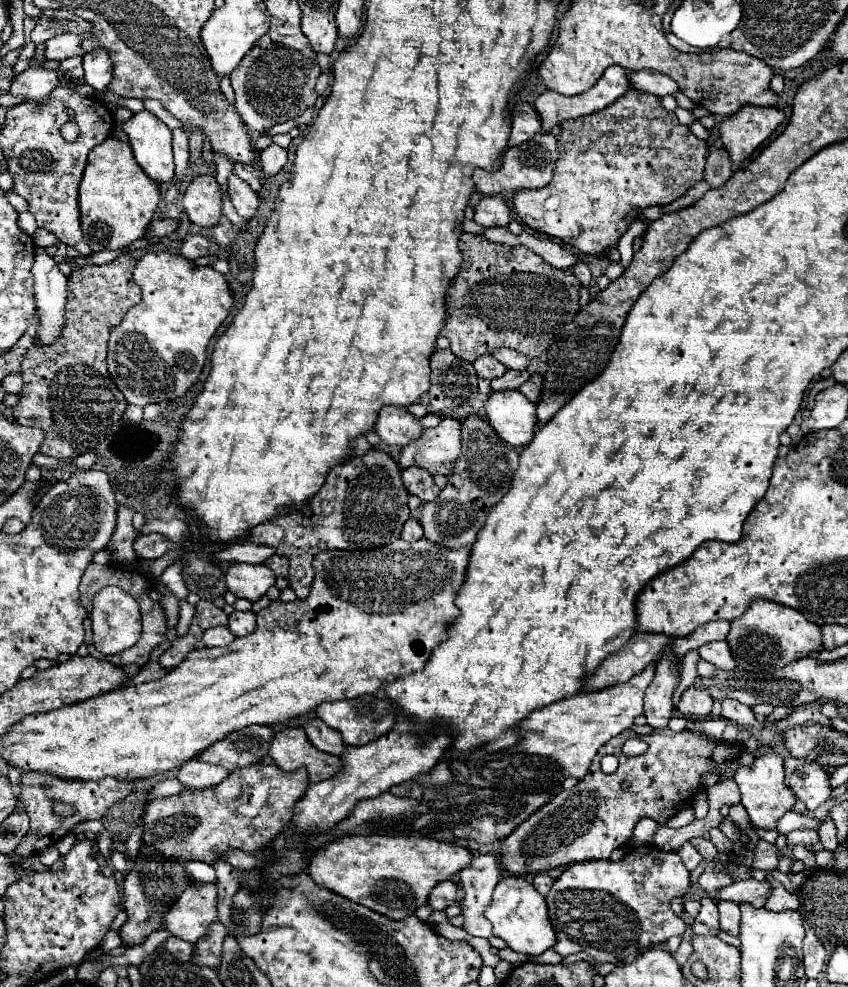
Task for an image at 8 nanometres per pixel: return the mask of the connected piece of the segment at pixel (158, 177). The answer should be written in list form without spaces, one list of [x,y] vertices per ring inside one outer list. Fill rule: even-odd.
[[[142,109],[116,127],[130,137],[130,147],[134,151],[136,163],[156,183],[166,183],[174,177],[172,131],[156,115]]]

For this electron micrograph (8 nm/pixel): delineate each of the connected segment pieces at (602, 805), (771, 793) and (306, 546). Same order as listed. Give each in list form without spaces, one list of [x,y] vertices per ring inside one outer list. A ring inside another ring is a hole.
[[[664,727],[650,735],[636,735],[628,729],[600,749],[584,781],[570,791],[560,791],[502,841],[500,865],[504,865],[508,875],[520,877],[520,873],[530,875],[550,871],[578,861],[608,859],[614,849],[622,847],[630,839],[632,829],[640,819],[650,817],[656,823],[666,823],[682,807],[690,807],[694,793],[702,787],[700,775],[704,771],[710,771],[738,755],[740,749],[736,745],[716,743],[686,729],[674,733]],[[628,739],[648,743],[648,751],[644,755],[626,757],[622,745]],[[604,755],[618,757],[620,765],[616,773],[604,775],[600,771],[600,759]]]
[[[776,753],[760,755],[754,759],[754,763],[750,767],[740,767],[734,775],[734,781],[740,787],[742,805],[746,807],[752,825],[760,827],[760,829],[774,829],[778,819],[786,811],[790,811],[796,801],[794,793],[784,783],[784,757],[780,757]]]
[[[372,449],[364,457],[352,457],[330,469],[322,489],[310,499],[310,515],[290,513],[274,521],[260,523],[250,529],[246,541],[264,543],[276,549],[290,561],[290,587],[298,599],[306,599],[314,579],[312,561],[318,553],[328,549],[340,551],[370,551],[400,539],[402,527],[410,517],[408,491],[402,485],[398,463]]]

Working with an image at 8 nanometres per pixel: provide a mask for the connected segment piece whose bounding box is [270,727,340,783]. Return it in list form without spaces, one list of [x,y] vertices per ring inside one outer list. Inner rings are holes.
[[[300,727],[278,729],[270,743],[270,757],[284,771],[296,771],[304,767],[310,775],[310,783],[324,781],[334,777],[334,773],[340,773],[340,759],[318,751]]]

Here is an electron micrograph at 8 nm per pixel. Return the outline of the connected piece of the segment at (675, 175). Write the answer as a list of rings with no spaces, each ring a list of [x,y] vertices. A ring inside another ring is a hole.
[[[635,89],[630,90],[625,95],[620,97],[616,102],[608,107],[608,109],[602,109],[600,113],[592,113],[586,117],[580,117],[580,119],[572,119],[572,121],[564,121],[562,123],[562,133],[558,137],[558,147],[560,147],[560,157],[556,161],[556,169],[554,169],[554,177],[552,177],[552,183],[548,187],[542,187],[542,189],[536,189],[536,191],[518,191],[514,195],[514,211],[516,215],[522,219],[522,223],[538,233],[544,233],[548,237],[558,237],[562,239],[566,245],[570,243],[570,247],[574,247],[578,253],[582,255],[604,255],[608,253],[610,249],[616,249],[618,247],[618,239],[626,233],[626,229],[638,219],[640,211],[646,209],[646,207],[654,207],[654,205],[668,205],[672,203],[674,199],[682,197],[692,185],[696,185],[698,181],[704,179],[704,167],[706,167],[706,157],[708,157],[708,143],[698,139],[686,125],[680,125],[674,111],[666,111],[662,105],[660,105],[660,99],[654,97],[654,95],[648,95],[648,93],[638,93]]]

